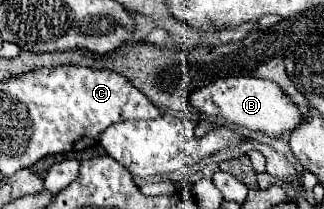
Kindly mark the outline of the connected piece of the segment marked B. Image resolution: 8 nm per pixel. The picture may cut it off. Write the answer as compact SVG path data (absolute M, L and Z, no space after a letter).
M229 76L229 78L221 78L221 80L215 80L213 84L209 86L203 86L199 90L195 90L191 94L191 102L193 106L203 112L203 114L209 114L209 116L223 116L227 118L229 122L237 124L237 126L245 126L253 132L261 132L265 136L271 136L271 138L281 138L283 134L291 134L305 118L305 114L299 110L299 106L279 88L279 84L271 82L271 80L261 80L261 78L253 78L253 76Z

